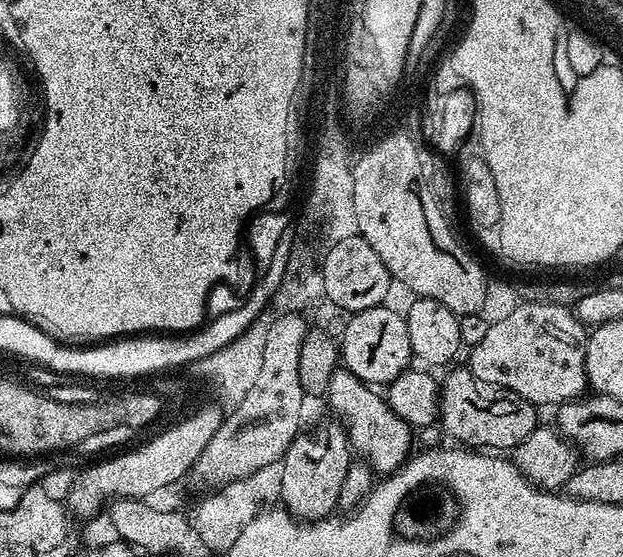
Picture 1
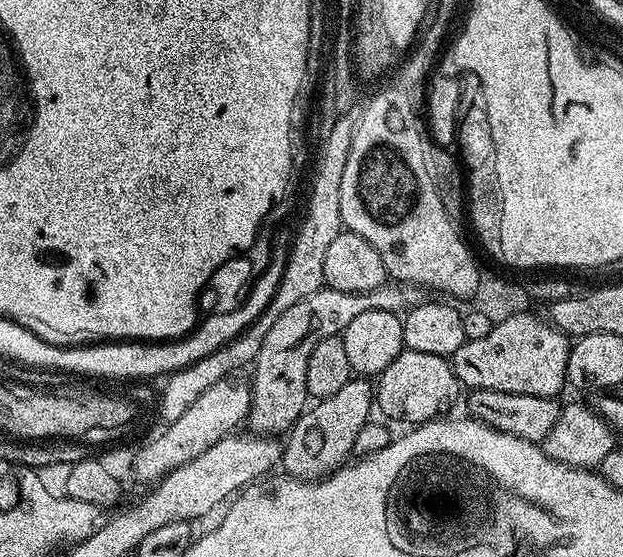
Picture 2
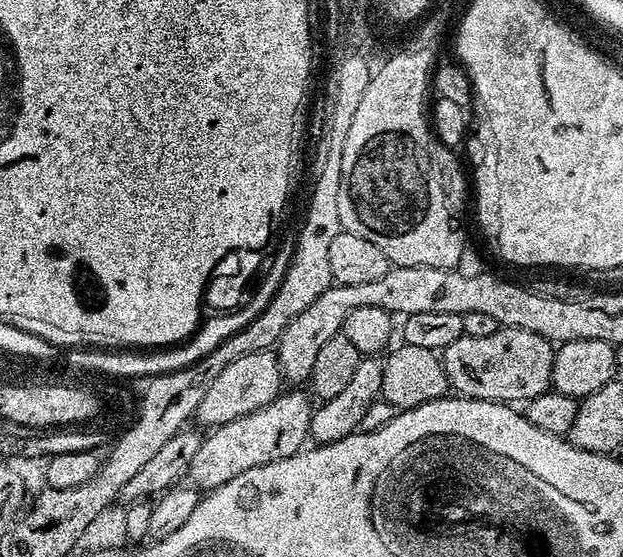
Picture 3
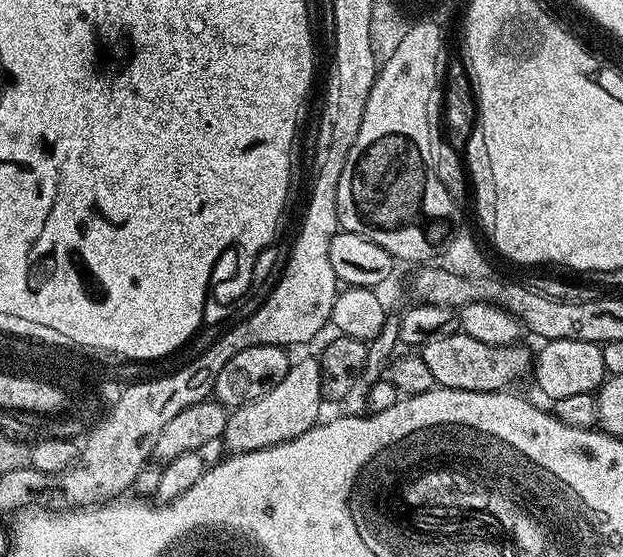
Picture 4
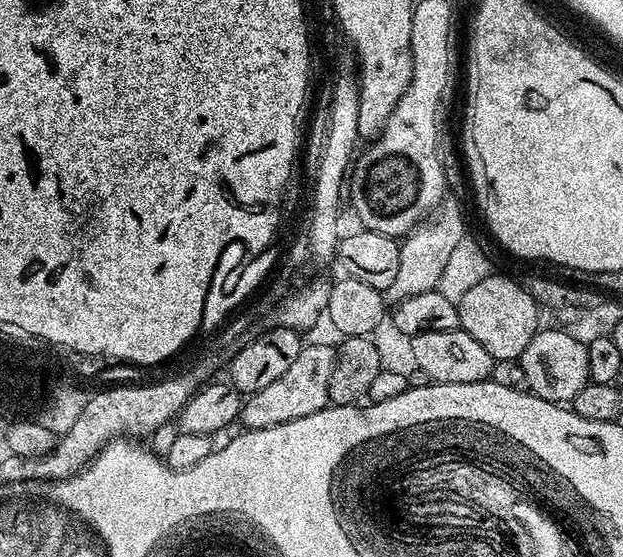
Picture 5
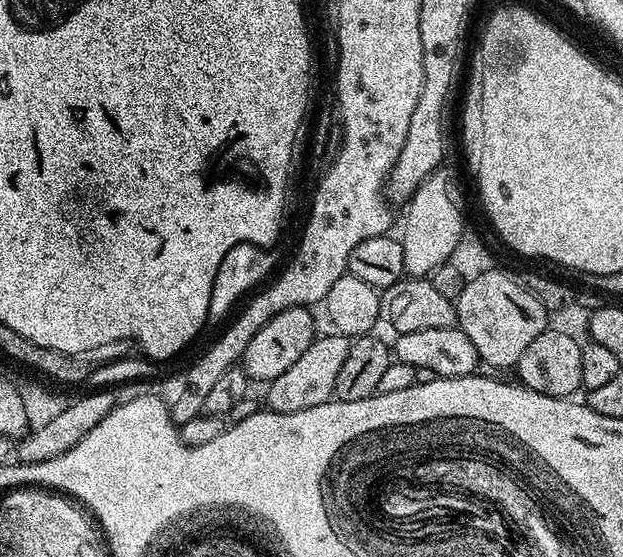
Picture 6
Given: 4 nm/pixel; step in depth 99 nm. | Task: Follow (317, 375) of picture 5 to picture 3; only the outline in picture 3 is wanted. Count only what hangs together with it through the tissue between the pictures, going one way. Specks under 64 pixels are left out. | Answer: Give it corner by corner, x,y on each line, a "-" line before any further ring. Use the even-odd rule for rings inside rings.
300,390
288,391
258,410
242,418
234,418
234,422
226,422
220,428
211,429
208,436
203,437
197,454
187,466
186,476
193,481
188,480
197,489
211,490
230,482
230,478
238,478
238,474
246,474
246,470
290,458
301,451
305,447
304,440
306,442
309,439
314,404

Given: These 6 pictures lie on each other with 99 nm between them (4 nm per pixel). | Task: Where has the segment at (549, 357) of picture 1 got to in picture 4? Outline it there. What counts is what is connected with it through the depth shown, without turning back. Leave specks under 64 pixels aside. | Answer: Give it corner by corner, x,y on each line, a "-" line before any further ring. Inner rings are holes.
464,332
452,336
439,336
427,340
422,346
422,357
427,369
433,374
435,383
441,388
461,388
471,392
498,392
512,386
512,383
531,369
534,356
530,351
516,344
510,346
486,346
478,338
470,338

